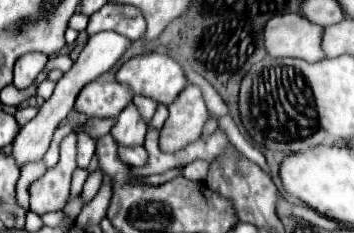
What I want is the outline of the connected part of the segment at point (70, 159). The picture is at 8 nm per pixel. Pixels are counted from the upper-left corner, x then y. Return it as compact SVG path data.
M77 135L61 140L61 158L55 168L47 170L31 184L29 209L38 215L60 211L68 202L71 180L77 168Z

